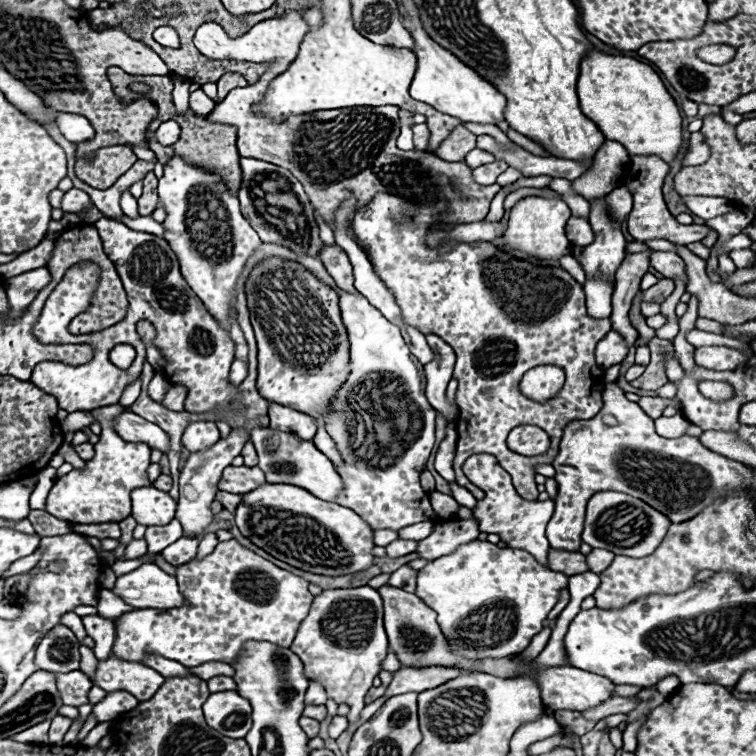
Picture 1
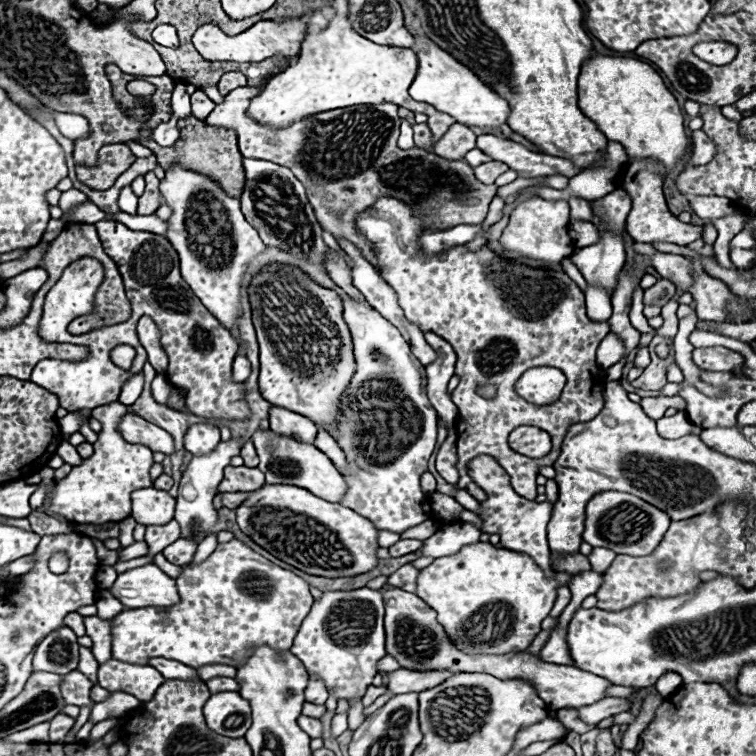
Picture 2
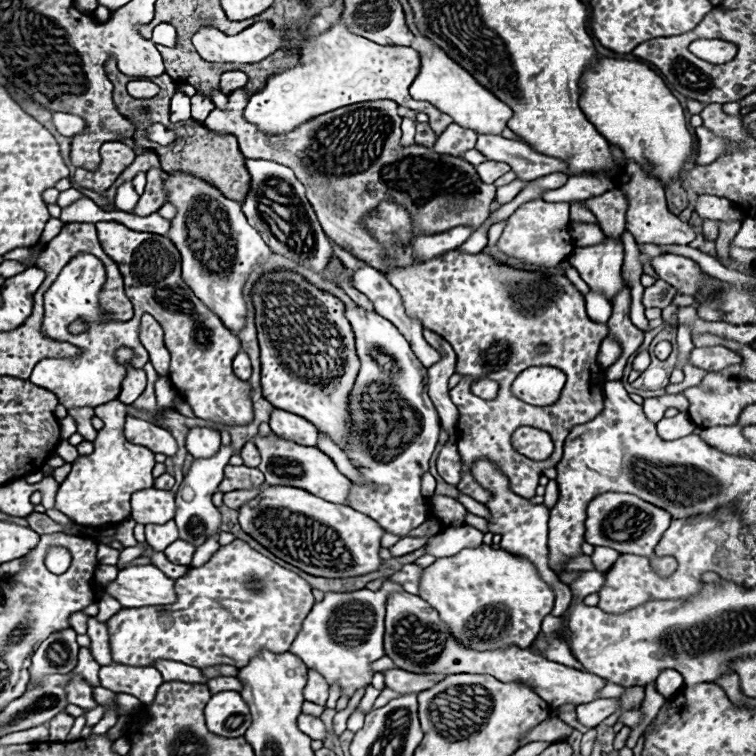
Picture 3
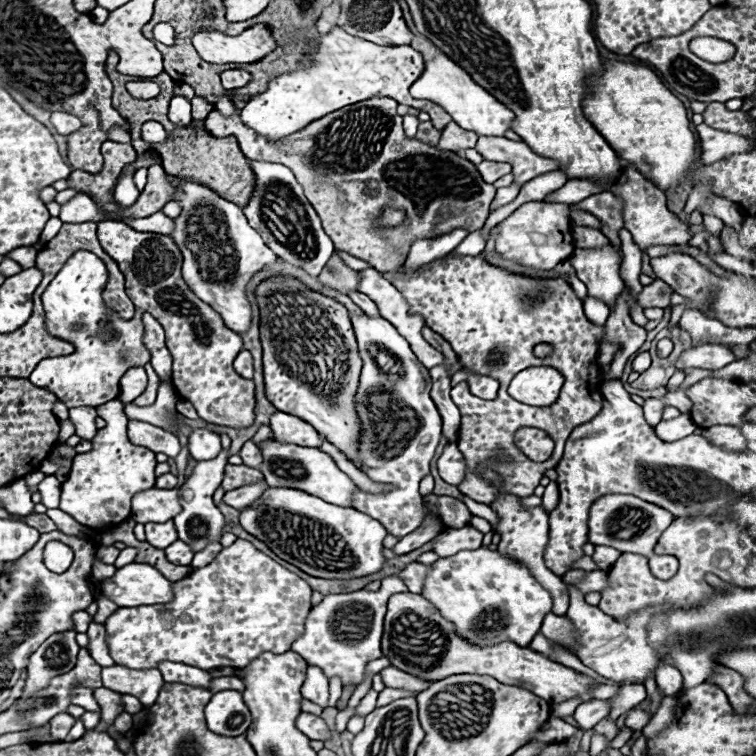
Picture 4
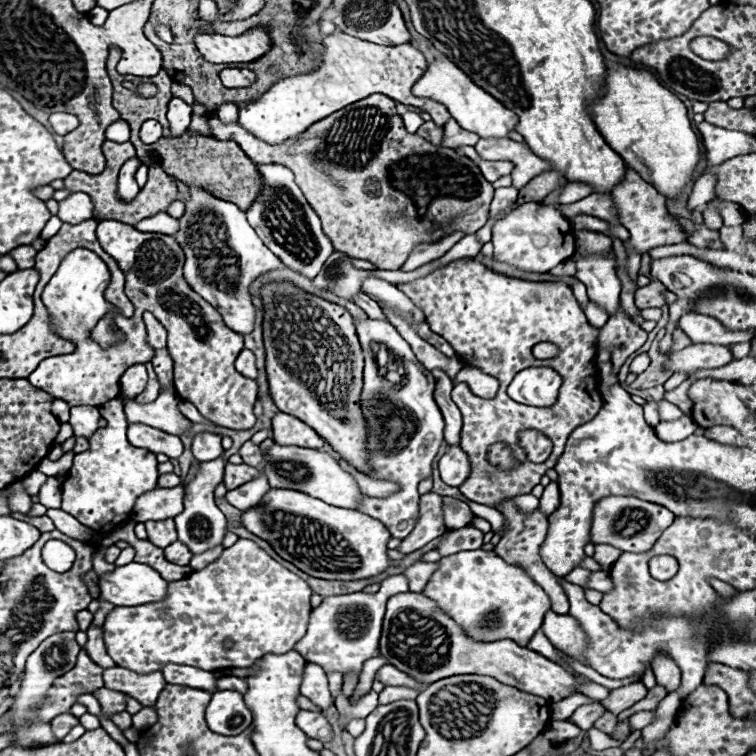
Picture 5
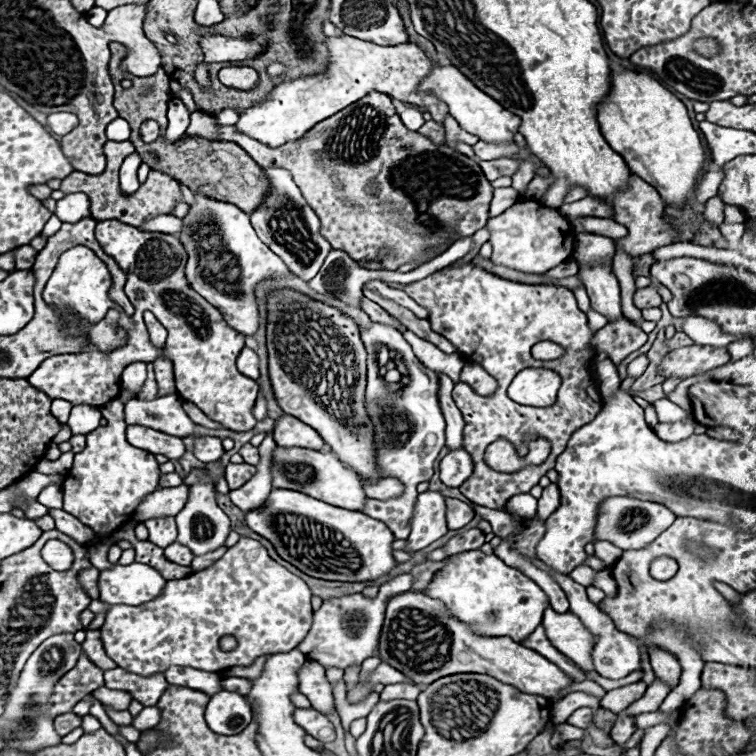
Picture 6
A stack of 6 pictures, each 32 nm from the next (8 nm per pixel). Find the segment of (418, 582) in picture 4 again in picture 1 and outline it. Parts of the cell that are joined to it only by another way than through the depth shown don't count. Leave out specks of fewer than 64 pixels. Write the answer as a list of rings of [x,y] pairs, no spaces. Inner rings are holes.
[[[402,566],[402,568],[398,568],[392,576],[390,576],[390,580],[388,580],[388,584],[390,586],[398,586],[398,588],[402,588],[402,590],[408,590],[408,592],[414,592],[414,588],[416,588],[416,570],[412,570],[410,566]]]

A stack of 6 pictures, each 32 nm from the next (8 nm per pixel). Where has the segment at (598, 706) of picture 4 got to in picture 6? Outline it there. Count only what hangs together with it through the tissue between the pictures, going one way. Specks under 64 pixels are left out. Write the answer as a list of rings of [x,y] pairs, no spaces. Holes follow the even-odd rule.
[[[578,708],[570,718],[568,718],[568,724],[570,726],[578,726],[578,728],[586,728],[586,724],[594,718],[596,714],[596,708]]]

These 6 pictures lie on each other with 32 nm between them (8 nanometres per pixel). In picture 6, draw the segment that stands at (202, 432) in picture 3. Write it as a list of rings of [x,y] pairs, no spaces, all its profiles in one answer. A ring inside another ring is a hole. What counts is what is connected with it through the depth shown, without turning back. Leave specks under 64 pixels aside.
[[[204,436],[204,438],[196,438],[194,444],[194,454],[198,460],[202,462],[216,462],[222,458],[224,448],[222,448],[222,440],[220,438],[212,438],[212,436]]]

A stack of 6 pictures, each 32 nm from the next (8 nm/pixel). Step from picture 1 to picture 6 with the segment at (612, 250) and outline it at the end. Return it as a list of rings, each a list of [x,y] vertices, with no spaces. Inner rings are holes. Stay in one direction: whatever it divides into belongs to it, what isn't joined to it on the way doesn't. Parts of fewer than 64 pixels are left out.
[[[602,264],[602,266],[594,266],[594,268],[580,268],[580,278],[584,280],[592,308],[596,312],[606,316],[608,322],[622,318],[620,286],[612,274],[612,264]]]

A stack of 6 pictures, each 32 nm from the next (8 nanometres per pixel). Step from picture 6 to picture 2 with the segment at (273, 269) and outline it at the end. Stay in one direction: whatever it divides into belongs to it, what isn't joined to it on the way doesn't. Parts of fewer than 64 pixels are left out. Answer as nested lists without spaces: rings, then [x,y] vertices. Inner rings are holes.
[[[174,166],[166,172],[160,192],[164,202],[174,210],[168,218],[168,232],[164,236],[172,242],[180,256],[182,278],[224,328],[240,328],[240,284],[250,262],[266,250],[266,244],[246,222],[240,212],[240,202],[226,196],[214,180],[204,178],[202,174]]]

